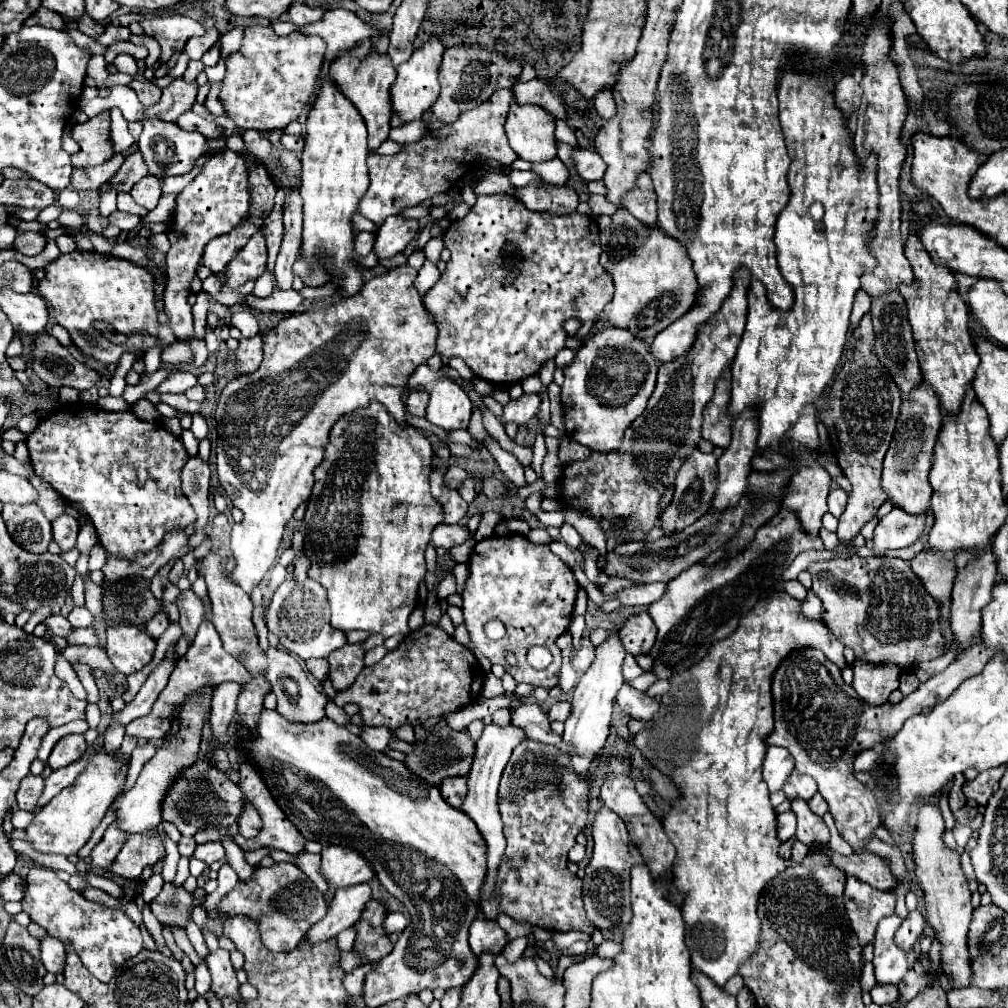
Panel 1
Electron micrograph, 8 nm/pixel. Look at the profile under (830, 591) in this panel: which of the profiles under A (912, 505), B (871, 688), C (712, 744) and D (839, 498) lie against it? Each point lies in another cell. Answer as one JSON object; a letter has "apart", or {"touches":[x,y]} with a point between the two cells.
{"A":"apart","B":{"touches":[881,662]},"C":{"touches":[832,633]},"D":"apart"}

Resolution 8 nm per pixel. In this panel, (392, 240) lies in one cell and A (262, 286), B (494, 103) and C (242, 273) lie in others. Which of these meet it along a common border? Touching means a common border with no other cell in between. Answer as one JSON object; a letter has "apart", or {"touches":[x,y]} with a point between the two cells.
{"A":"apart","B":{"touches":[386,218]},"C":"apart"}

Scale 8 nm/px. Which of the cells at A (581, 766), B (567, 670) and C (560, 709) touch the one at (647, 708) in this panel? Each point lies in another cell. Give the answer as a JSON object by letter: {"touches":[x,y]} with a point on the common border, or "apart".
{"A":{"touches":[617,692]},"B":"apart","C":"apart"}

